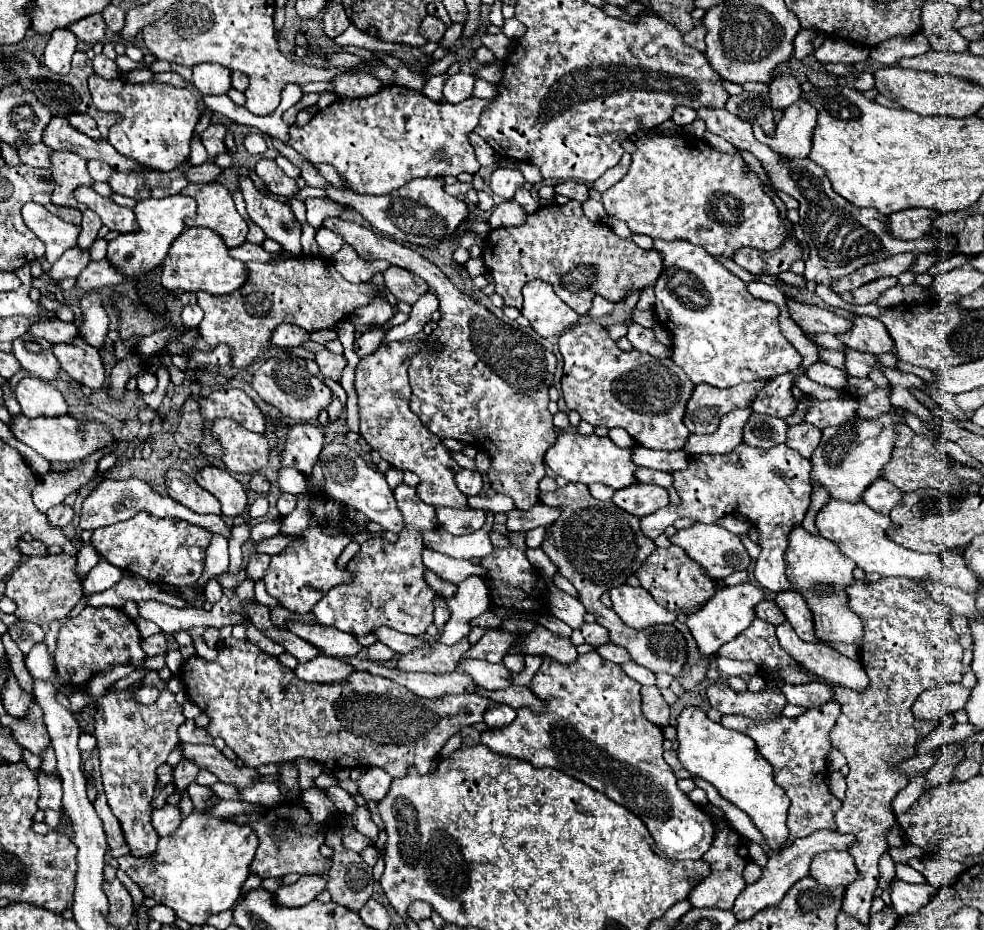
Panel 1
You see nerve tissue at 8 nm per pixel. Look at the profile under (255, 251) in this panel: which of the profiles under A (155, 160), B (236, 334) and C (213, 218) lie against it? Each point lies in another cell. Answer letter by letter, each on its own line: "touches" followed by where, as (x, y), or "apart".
A: apart
B: touches (264, 262)
C: touches (237, 246)

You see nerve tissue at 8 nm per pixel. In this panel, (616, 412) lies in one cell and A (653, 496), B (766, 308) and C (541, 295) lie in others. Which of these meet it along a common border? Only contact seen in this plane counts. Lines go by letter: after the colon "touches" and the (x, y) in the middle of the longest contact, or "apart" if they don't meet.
A: apart
B: touches (682, 370)
C: touches (566, 329)

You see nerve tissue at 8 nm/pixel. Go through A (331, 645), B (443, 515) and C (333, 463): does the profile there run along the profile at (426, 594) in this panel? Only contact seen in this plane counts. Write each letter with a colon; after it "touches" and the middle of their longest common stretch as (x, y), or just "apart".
A: touches (337, 628)
B: touches (436, 516)
C: touches (399, 511)

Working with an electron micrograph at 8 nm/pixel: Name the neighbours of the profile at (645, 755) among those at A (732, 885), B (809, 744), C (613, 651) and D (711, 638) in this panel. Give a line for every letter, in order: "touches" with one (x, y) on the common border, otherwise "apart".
A: touches (712, 824)
B: apart
C: touches (605, 658)
D: apart

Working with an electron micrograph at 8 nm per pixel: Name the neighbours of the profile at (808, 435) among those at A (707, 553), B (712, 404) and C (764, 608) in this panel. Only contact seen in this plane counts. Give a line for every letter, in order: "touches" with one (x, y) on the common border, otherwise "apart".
A: apart
B: apart
C: apart

